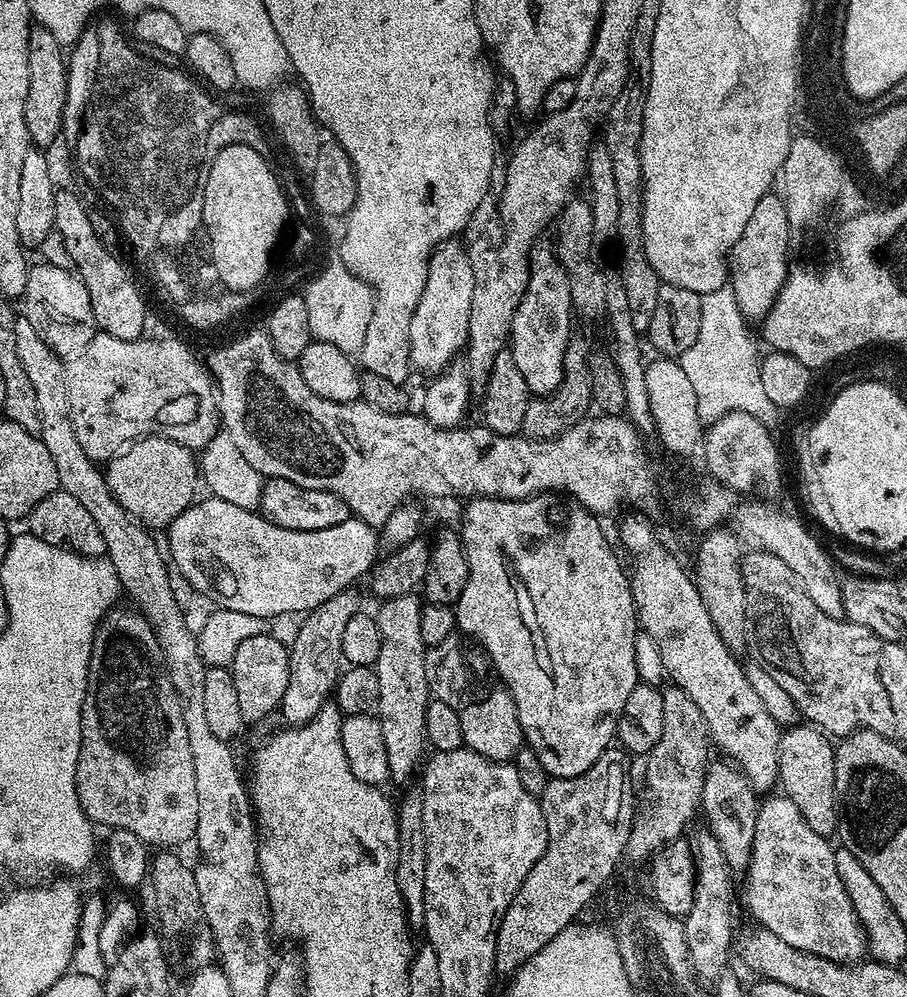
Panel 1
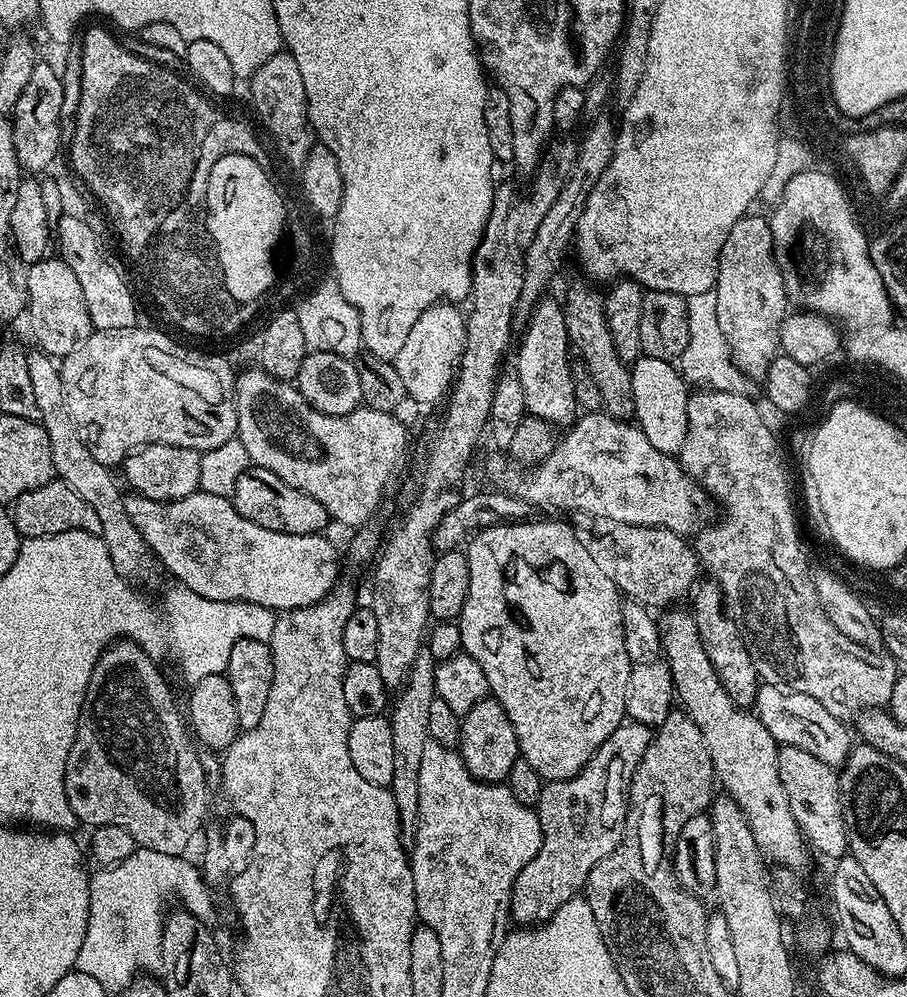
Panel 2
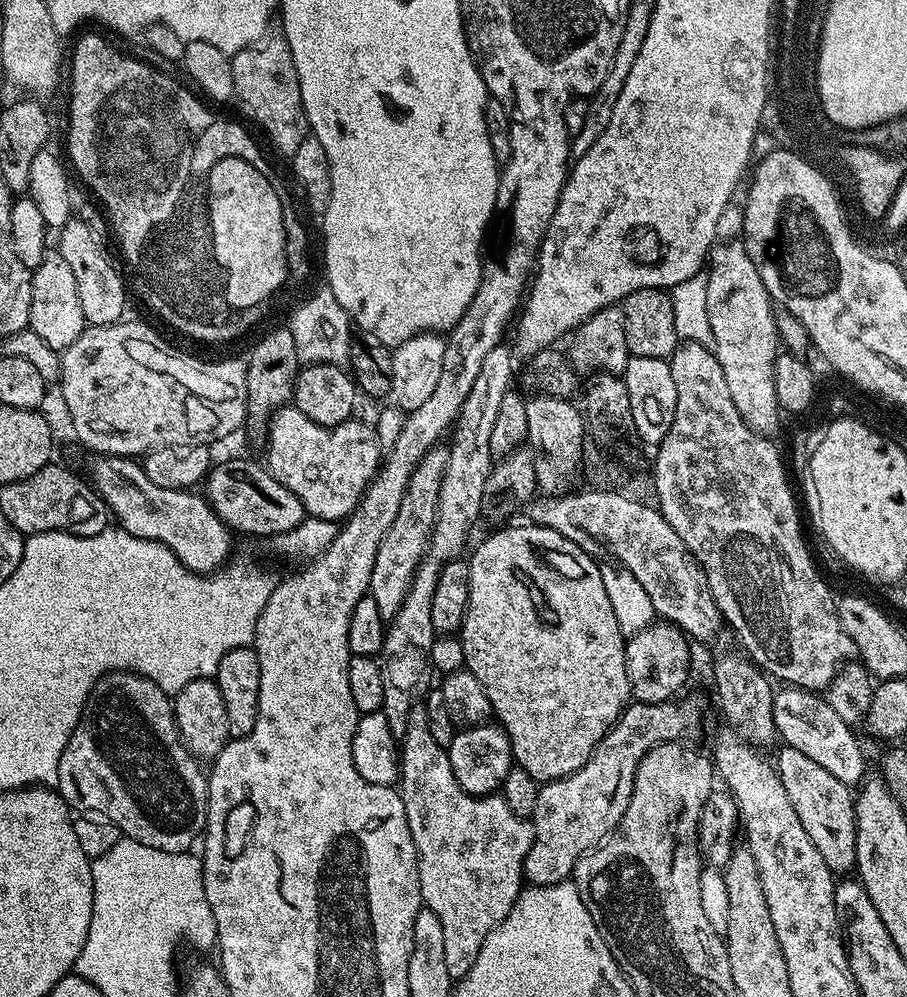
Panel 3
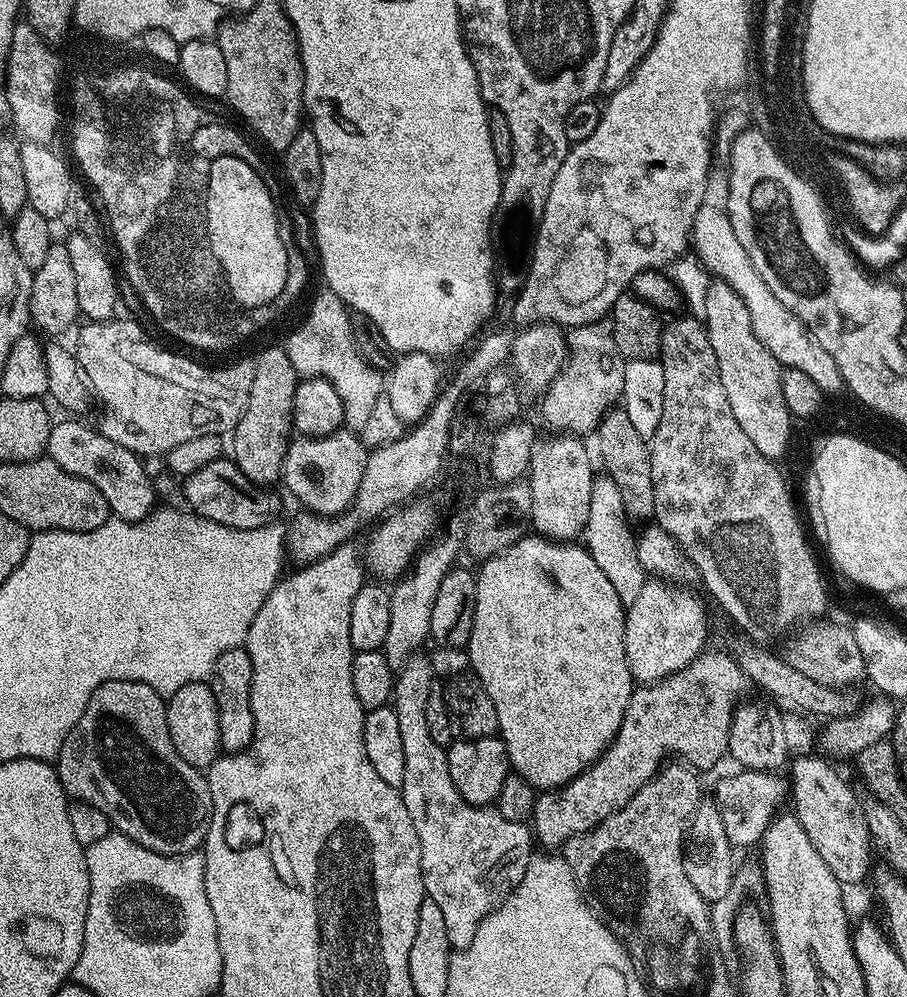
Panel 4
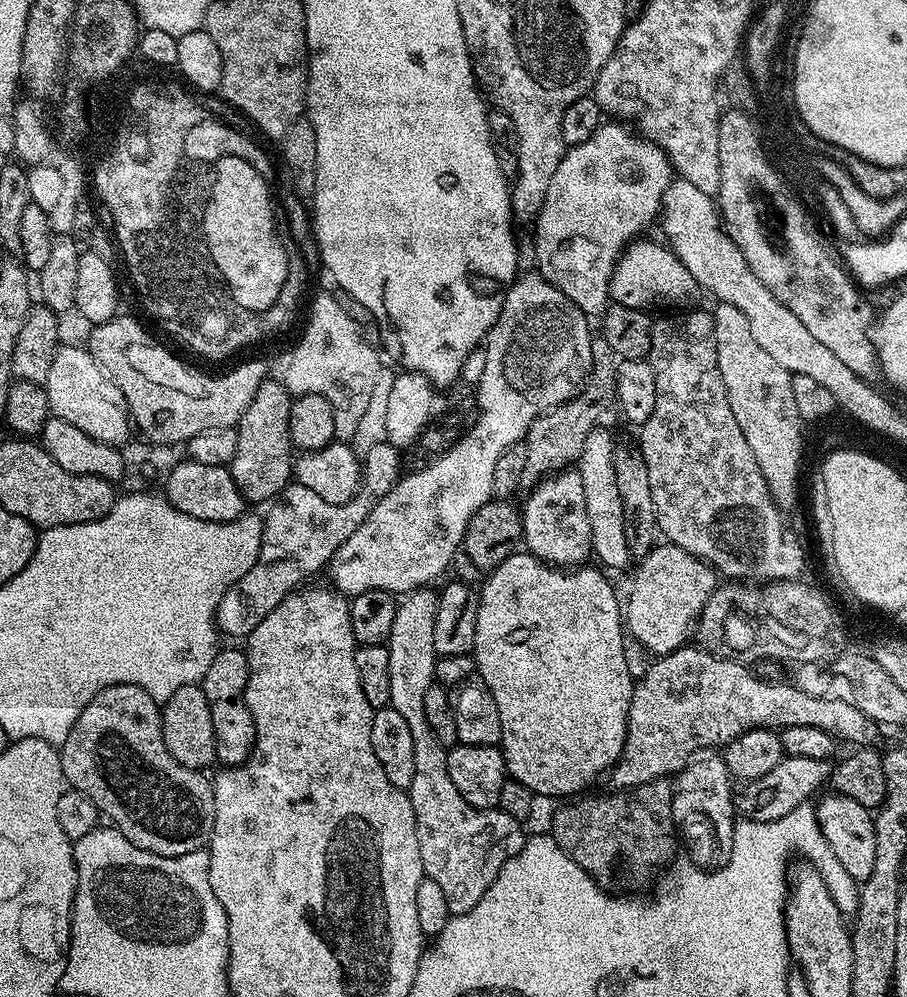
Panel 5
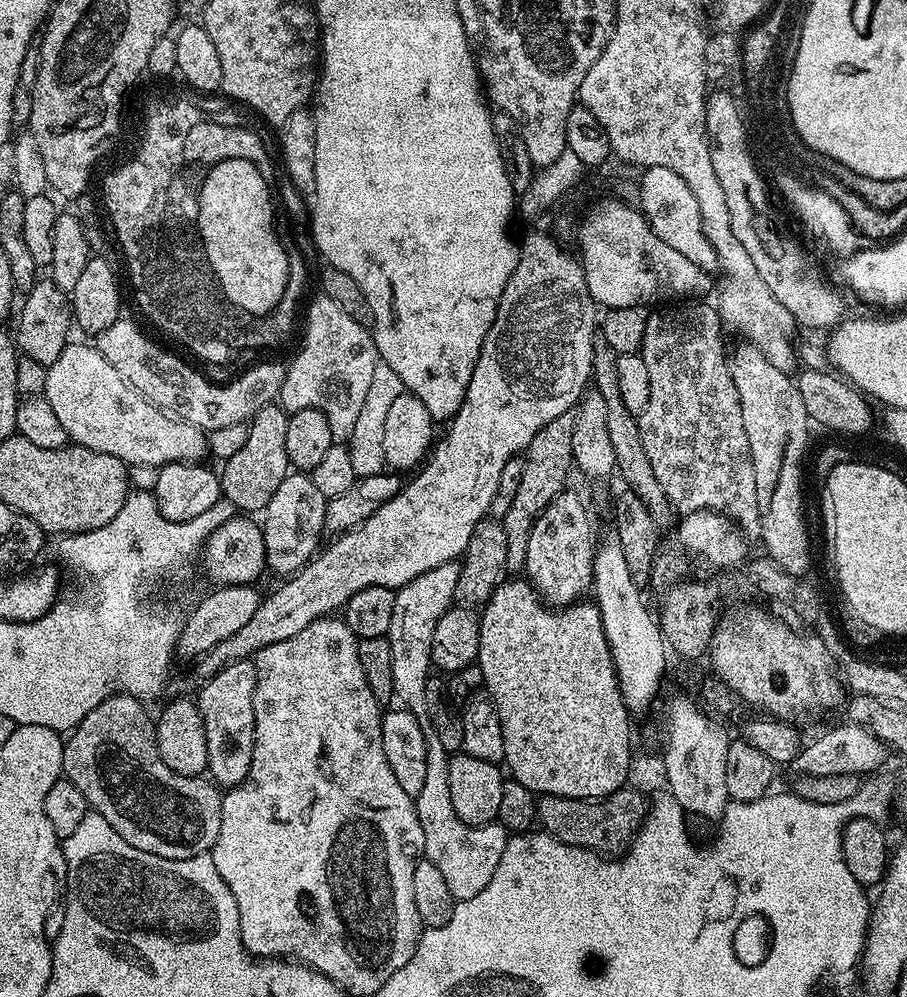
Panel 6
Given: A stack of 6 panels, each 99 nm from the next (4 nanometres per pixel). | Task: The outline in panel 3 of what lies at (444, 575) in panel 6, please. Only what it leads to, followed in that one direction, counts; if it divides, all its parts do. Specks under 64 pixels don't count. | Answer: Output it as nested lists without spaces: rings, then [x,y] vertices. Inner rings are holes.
[[[417,706],[410,714],[408,728],[404,731],[398,746],[400,750],[398,791],[402,802],[406,806],[406,822],[410,822],[410,834],[414,838],[414,846],[418,854],[420,899],[423,907],[434,910],[434,914],[438,914],[438,922],[442,922],[442,935],[446,942],[446,970],[450,970],[453,981],[458,981],[461,980],[463,976],[468,975],[470,966],[474,966],[474,962],[478,958],[478,950],[482,950],[482,942],[486,942],[488,935],[504,921],[506,914],[510,914],[514,902],[520,897],[522,885],[525,883],[524,859],[529,850],[532,849],[532,825],[525,817],[514,814],[514,810],[510,810],[510,806],[506,806],[503,796],[499,794],[472,796],[466,790],[462,790],[462,786],[458,786],[458,778],[454,778],[454,770],[450,770],[448,750],[442,746],[438,746],[438,742],[434,742],[434,734],[430,734],[428,715],[423,706]]]

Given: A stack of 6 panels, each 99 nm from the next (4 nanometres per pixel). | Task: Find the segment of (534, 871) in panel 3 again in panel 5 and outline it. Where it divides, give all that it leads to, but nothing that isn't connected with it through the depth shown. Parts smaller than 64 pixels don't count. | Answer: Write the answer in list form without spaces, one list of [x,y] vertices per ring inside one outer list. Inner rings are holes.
[[[685,646],[670,654],[651,661],[653,664],[644,672],[644,677],[635,681],[628,715],[628,729],[624,749],[616,765],[610,770],[612,788],[627,790],[637,788],[651,780],[663,780],[679,774],[701,750],[720,750],[734,738],[752,728],[783,730],[790,726],[814,726],[829,732],[833,738],[840,736],[849,740],[852,746],[872,746],[877,742],[878,725],[862,711],[842,701],[828,701],[826,698],[812,697],[796,688],[792,682],[771,684],[760,676],[755,676],[751,667],[739,660],[727,660],[715,656],[699,646]]]

